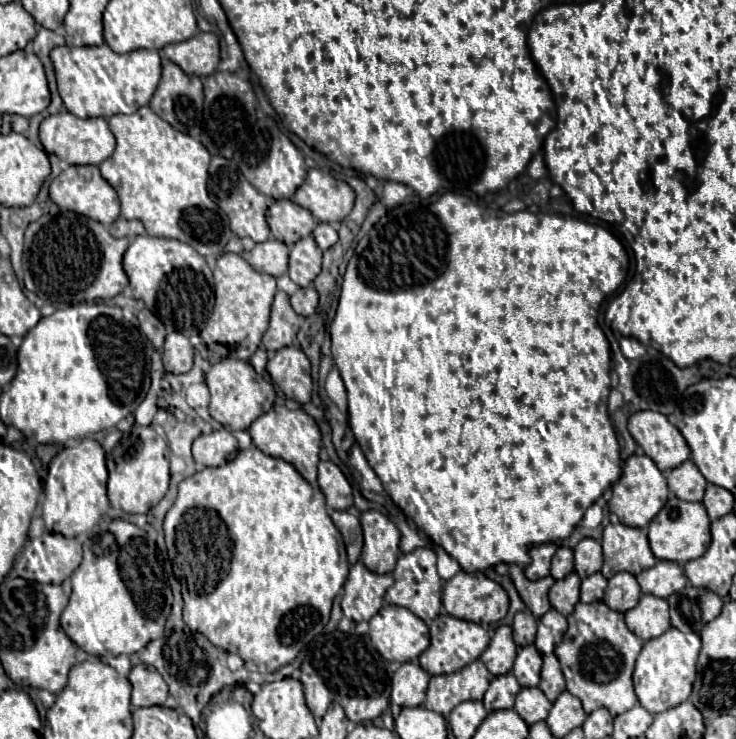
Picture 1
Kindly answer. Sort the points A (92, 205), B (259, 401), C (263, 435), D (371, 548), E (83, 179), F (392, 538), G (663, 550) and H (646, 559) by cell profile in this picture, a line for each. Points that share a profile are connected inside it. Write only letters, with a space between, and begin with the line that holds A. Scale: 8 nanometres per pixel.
A E
B
C
D F
G
H

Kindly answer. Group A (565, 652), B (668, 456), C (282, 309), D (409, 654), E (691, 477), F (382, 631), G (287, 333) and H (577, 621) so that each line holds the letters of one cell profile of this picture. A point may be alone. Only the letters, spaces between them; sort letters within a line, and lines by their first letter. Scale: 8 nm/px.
A H
B
C G
D F
E

